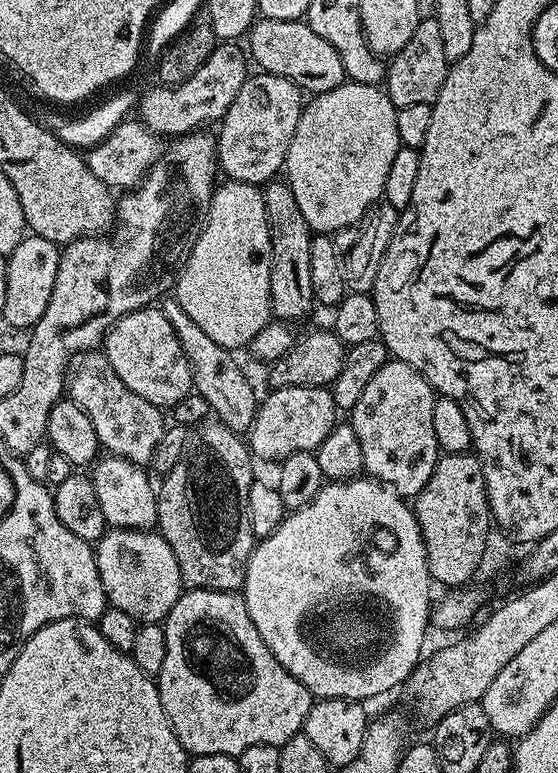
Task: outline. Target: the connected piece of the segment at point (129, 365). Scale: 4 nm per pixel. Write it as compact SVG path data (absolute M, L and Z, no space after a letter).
M159 307L140 308L115 321L104 337L102 351L110 366L114 366L118 378L122 378L134 394L142 394L146 402L171 406L193 391L192 371L186 354Z

